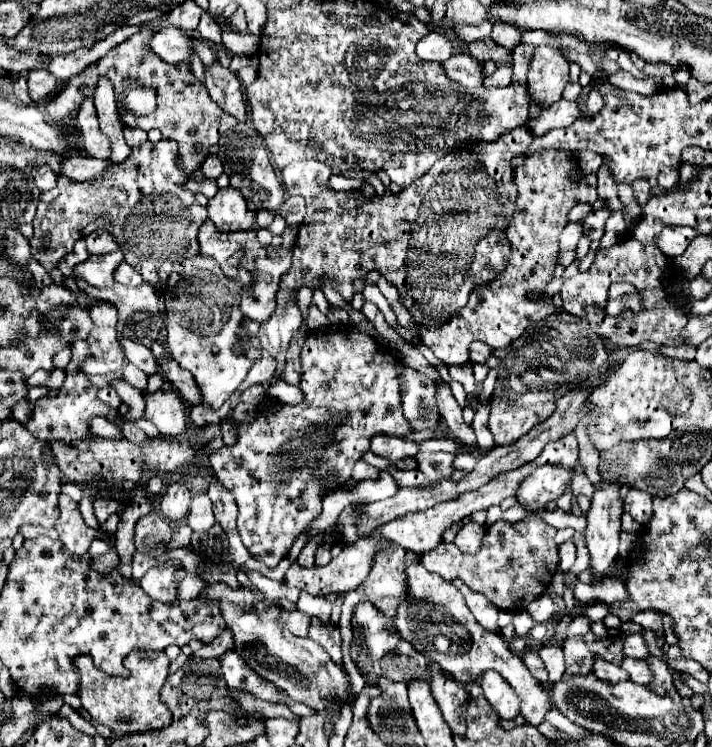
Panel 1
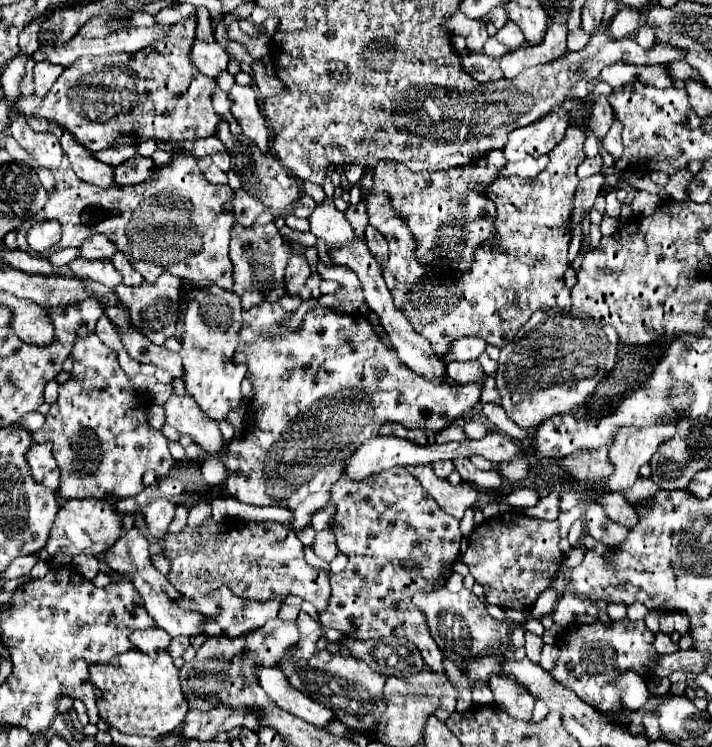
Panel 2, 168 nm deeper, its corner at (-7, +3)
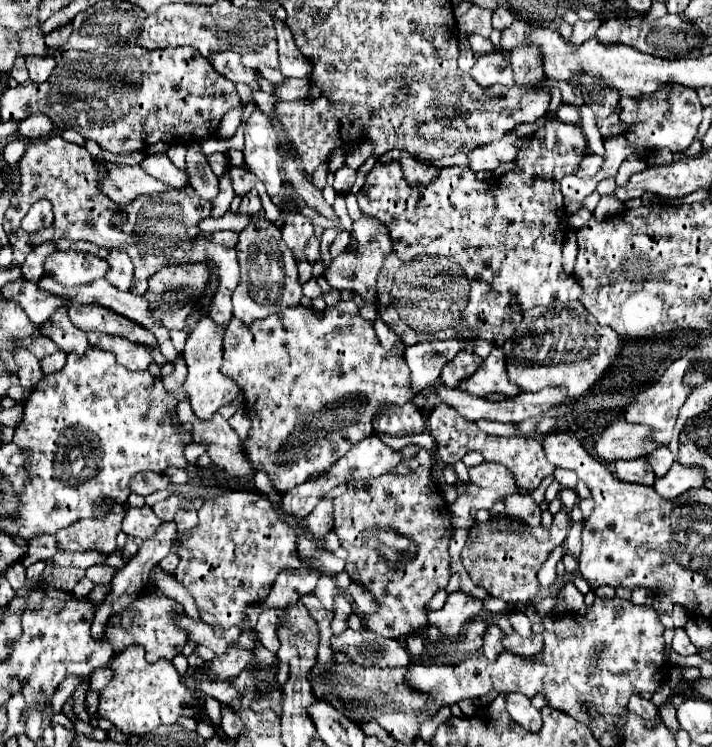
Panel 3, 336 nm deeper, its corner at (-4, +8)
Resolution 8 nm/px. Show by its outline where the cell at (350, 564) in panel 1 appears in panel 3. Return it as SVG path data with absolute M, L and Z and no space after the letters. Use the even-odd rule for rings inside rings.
M235 489L235 491L229 491L229 493L221 495L221 497L215 497L215 499L205 501L203 507L199 509L199 523L197 523L191 531L181 533L179 553L177 553L177 555L179 555L179 565L177 565L177 569L175 569L175 579L177 579L177 581L189 591L189 595L195 599L195 605L197 605L197 609L199 609L201 619L203 619L205 623L209 623L209 625L221 625L221 627L225 627L225 629L227 629L227 627L233 627L233 625L237 625L237 627L243 625L243 615L245 615L243 609L245 609L245 605L247 605L247 603L253 603L253 601L265 599L265 595L269 593L275 577L277 577L283 569L297 569L297 567L301 567L301 557L299 557L297 545L295 545L295 529L293 529L287 521L283 521L283 519L279 517L277 509L273 507L273 503L271 503L269 499L265 499L263 495L257 495L257 491L253 491L253 489Z

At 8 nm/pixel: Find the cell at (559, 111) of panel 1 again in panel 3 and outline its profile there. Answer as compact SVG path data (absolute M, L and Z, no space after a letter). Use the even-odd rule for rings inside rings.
M543 117L539 121L535 121L533 125L527 125L523 129L517 129L517 131L511 131L507 133L501 141L493 141L489 145L483 145L483 147L477 147L475 151L469 153L469 167L471 171L493 171L495 167L499 167L501 163L507 163L507 161L513 161L519 153L517 149L517 141L525 141L529 139L535 131L539 131L549 119Z

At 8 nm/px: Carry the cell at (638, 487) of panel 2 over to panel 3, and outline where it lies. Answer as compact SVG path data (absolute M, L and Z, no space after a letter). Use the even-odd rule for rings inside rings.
M635 459L635 461L617 461L615 465L615 475L617 479L625 483L641 483L641 485L653 485L655 473L653 469L645 463L645 459Z

